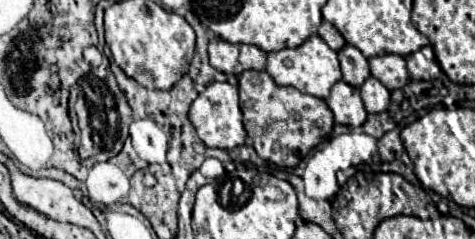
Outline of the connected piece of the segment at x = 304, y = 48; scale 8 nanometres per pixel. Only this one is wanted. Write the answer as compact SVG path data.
M318 34L310 36L298 48L284 48L280 52L270 52L268 54L266 72L274 78L274 82L278 86L294 86L300 92L310 94L310 96L316 96L316 98L322 98L322 100L328 98L330 88L342 78L336 52L330 50L330 46Z

